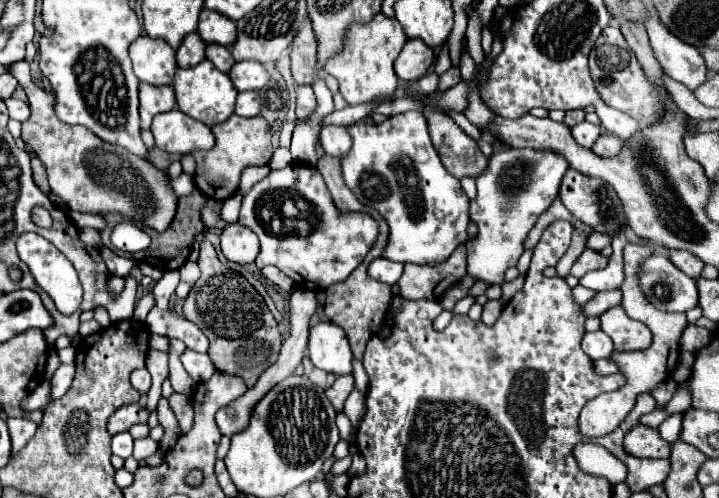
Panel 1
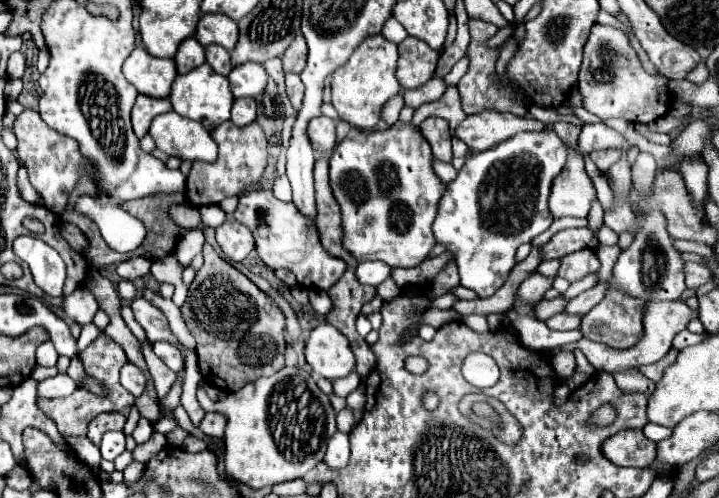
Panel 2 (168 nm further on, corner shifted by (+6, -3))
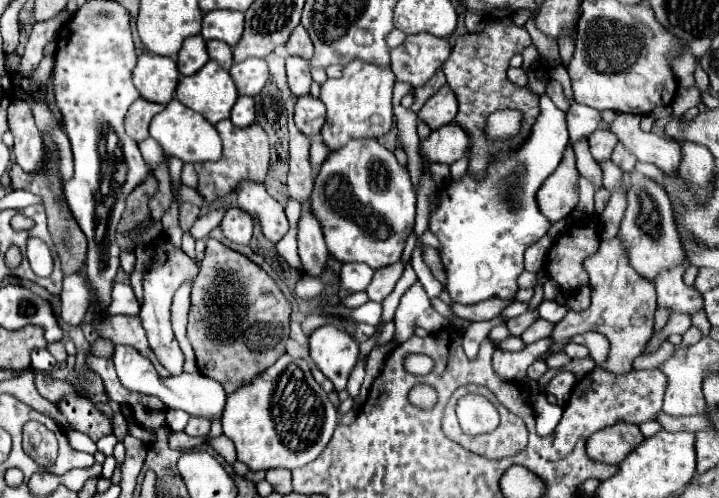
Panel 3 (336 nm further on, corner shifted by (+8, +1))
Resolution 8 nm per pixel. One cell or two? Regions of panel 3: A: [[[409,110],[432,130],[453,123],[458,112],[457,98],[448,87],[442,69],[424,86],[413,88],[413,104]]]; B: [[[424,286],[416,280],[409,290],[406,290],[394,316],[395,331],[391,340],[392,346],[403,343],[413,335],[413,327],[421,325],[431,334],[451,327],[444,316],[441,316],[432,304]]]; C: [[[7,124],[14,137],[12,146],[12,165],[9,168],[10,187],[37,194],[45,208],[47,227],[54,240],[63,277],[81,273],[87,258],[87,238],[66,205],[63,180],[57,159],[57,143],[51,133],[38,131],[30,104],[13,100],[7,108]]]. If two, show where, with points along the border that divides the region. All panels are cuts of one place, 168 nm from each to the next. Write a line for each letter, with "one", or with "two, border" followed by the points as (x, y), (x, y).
A: two, border (446, 85), (442, 85), (421, 106), (417, 115)
B: one
C: two, border (41, 133), (44, 158), (40, 167), (28, 172), (17, 163), (12, 162)

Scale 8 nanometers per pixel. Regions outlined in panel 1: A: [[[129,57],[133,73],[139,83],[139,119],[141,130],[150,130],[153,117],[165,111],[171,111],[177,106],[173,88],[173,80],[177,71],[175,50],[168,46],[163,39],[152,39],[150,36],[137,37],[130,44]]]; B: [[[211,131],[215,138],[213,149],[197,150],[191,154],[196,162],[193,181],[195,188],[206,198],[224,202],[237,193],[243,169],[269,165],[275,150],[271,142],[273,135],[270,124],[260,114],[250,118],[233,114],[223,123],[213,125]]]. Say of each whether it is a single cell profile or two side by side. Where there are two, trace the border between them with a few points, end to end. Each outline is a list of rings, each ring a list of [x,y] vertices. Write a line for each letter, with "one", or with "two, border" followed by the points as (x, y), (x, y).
A: two, border (141, 82), (148, 82), (155, 86), (164, 84), (172, 86)
B: one

